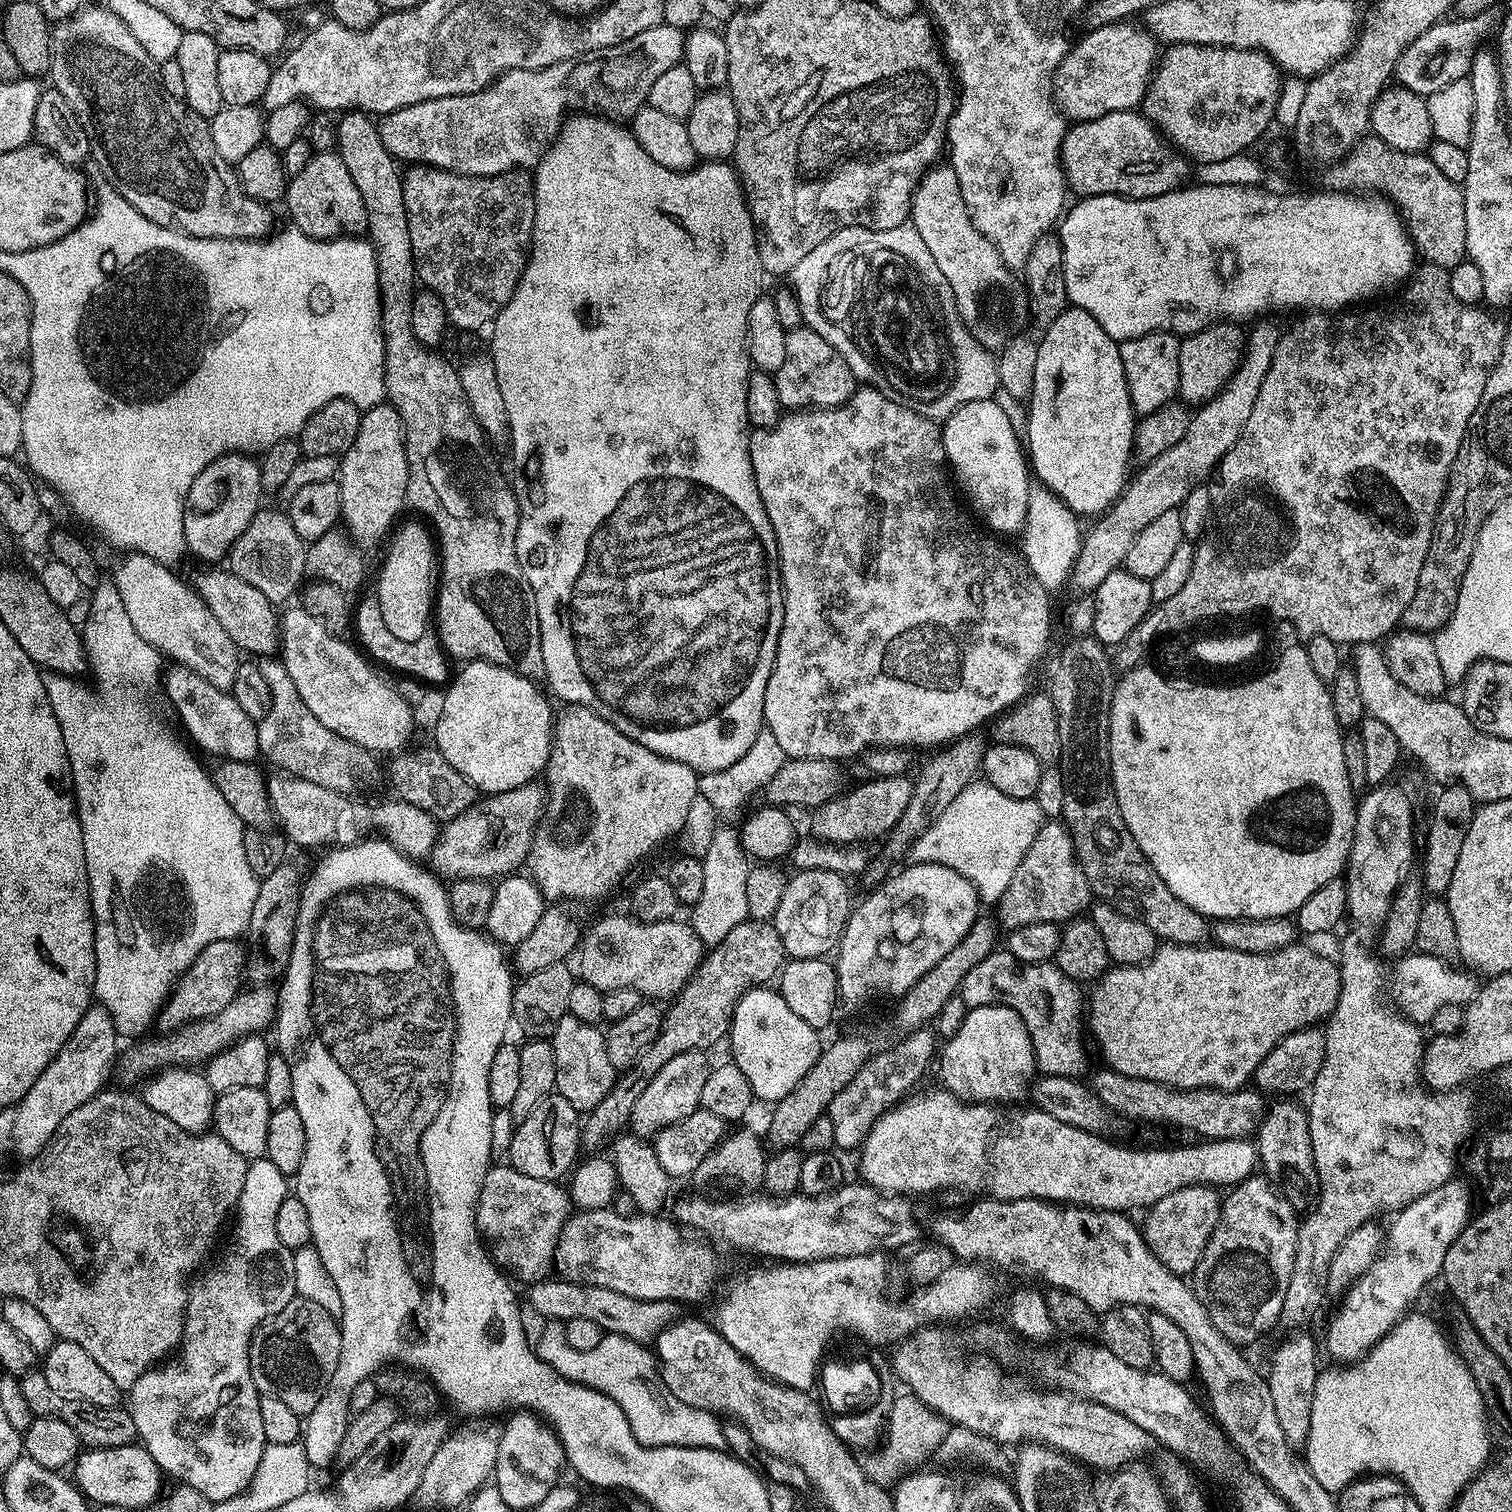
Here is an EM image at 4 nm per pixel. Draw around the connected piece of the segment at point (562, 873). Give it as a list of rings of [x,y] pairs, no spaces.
[[[564,704],[561,709],[561,712],[559,709],[558,715],[554,720],[552,753],[548,759],[546,769],[546,777],[548,776],[548,784],[546,783],[546,809],[543,819],[540,820],[539,827],[536,828],[536,837],[532,843],[532,849],[526,864],[527,867],[532,867],[532,872],[530,871],[531,879],[536,881],[536,886],[540,889],[545,901],[555,902],[562,901],[565,898],[573,898],[581,902],[587,902],[587,900],[594,899],[595,896],[606,895],[651,848],[656,847],[670,836],[674,835],[673,837],[675,837],[684,831],[684,823],[686,822],[686,814],[690,810],[690,802],[694,802],[694,798],[698,794],[698,773],[682,762],[654,754],[654,750],[646,750],[646,746],[634,742],[626,734],[619,732],[610,722],[606,722],[606,718],[602,718],[597,712],[590,710],[586,706]]]

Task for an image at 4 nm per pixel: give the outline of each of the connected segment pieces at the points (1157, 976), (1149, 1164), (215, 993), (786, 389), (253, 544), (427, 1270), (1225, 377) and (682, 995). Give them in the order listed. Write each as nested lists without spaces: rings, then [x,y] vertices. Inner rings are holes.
[[[1297,942],[1279,948],[1273,952],[1262,954],[1242,954],[1242,950],[1230,950],[1219,946],[1207,948],[1207,943],[1199,944],[1169,944],[1161,943],[1155,954],[1144,964],[1122,964],[1109,967],[1108,971],[1091,985],[1092,993],[1086,996],[1086,1021],[1100,1052],[1104,1055],[1103,1063],[1111,1068],[1113,1072],[1136,1078],[1138,1080],[1149,1080],[1155,1084],[1162,1084],[1167,1088],[1179,1090],[1197,1090],[1208,1088],[1217,1092],[1234,1092],[1245,1087],[1244,1084],[1253,1079],[1258,1066],[1282,1042],[1285,1036],[1300,1032],[1304,1028],[1310,1028],[1327,1021],[1332,1015],[1338,1002],[1340,993],[1340,966],[1335,959],[1323,956],[1312,948],[1307,948],[1303,942]]]
[[[947,1090],[940,1092],[924,1092],[921,1096],[909,1095],[900,1101],[896,1107],[885,1112],[879,1122],[870,1130],[870,1134],[860,1145],[860,1176],[859,1179],[875,1191],[883,1194],[895,1194],[900,1198],[909,1198],[915,1192],[936,1192],[939,1188],[948,1188],[951,1184],[964,1184],[967,1180],[980,1180],[988,1176],[988,1184],[992,1187],[991,1195],[998,1200],[1047,1200],[1059,1202],[1065,1206],[1083,1206],[1085,1208],[1099,1208],[1106,1212],[1117,1210],[1129,1210],[1128,1208],[1140,1208],[1160,1203],[1162,1198],[1172,1196],[1174,1190],[1182,1190],[1191,1184],[1202,1184],[1205,1186],[1235,1186],[1247,1180],[1249,1176],[1257,1171],[1260,1164],[1260,1155],[1256,1152],[1255,1143],[1251,1139],[1226,1138],[1225,1140],[1204,1140],[1190,1144],[1186,1148],[1122,1148],[1118,1144],[1110,1144],[1103,1140],[1092,1130],[1075,1128],[1066,1122],[1058,1122],[1058,1118],[1050,1118],[1050,1114],[1040,1111],[1039,1108],[1029,1107],[1029,1112],[1024,1108],[1012,1108],[1016,1106],[1005,1106],[1000,1102],[965,1102],[956,1093]]]
[[[236,940],[210,942],[210,946],[206,946],[198,958],[194,958],[192,965],[176,981],[154,1021],[155,1027],[170,1032],[166,1034],[176,1034],[226,1010],[242,988],[244,954],[245,949]]]
[[[803,326],[788,333],[786,362],[774,373],[780,407],[784,410],[836,408],[856,393],[858,381],[837,345],[822,338],[813,328]]]
[[[264,506],[254,514],[250,526],[246,526],[246,530],[242,530],[242,534],[232,543],[232,549],[228,551],[226,557],[226,564],[235,576],[242,578],[242,582],[250,582],[250,586],[254,586],[254,590],[262,590],[262,594],[266,594],[268,600],[279,602],[279,600],[290,599],[295,592],[297,595],[306,576],[305,551],[306,542],[300,537],[298,530],[294,530],[287,511],[280,509],[279,512],[276,508]]]
[[[385,838],[378,840],[361,839],[359,842],[347,846],[336,846],[321,858],[316,864],[316,869],[308,876],[308,881],[301,883],[298,888],[298,903],[296,905],[296,928],[292,931],[292,949],[288,958],[288,964],[284,968],[284,974],[278,984],[278,999],[276,1002],[276,1028],[275,1047],[286,1058],[286,1062],[292,1066],[292,1077],[294,1078],[294,1090],[292,1091],[292,1103],[296,1105],[298,1114],[302,1114],[302,1122],[306,1126],[306,1158],[302,1158],[302,1166],[294,1177],[294,1194],[306,1206],[306,1214],[310,1214],[310,1234],[312,1235],[311,1247],[318,1250],[318,1258],[326,1266],[330,1278],[334,1278],[334,1286],[338,1286],[338,1295],[342,1298],[342,1314],[338,1317],[340,1326],[340,1337],[342,1338],[342,1350],[338,1354],[338,1371],[340,1374],[348,1376],[360,1376],[363,1380],[375,1377],[380,1369],[393,1365],[395,1362],[427,1372],[436,1381],[441,1393],[448,1396],[464,1408],[477,1408],[480,1412],[492,1412],[506,1404],[528,1404],[527,1411],[532,1414],[541,1413],[547,1409],[550,1398],[550,1378],[554,1369],[546,1362],[542,1362],[536,1355],[533,1345],[528,1344],[528,1336],[524,1333],[524,1320],[520,1317],[520,1308],[516,1305],[516,1294],[512,1290],[512,1284],[507,1275],[497,1267],[495,1261],[491,1259],[483,1241],[480,1239],[480,1232],[476,1228],[476,1203],[479,1201],[480,1188],[483,1186],[483,1179],[490,1165],[494,1160],[494,1153],[491,1148],[491,1124],[493,1115],[492,1099],[490,1098],[490,1064],[494,1062],[494,1054],[498,1054],[500,1045],[505,1043],[504,1031],[508,1028],[508,1023],[513,1023],[512,1015],[512,993],[514,991],[513,965],[504,957],[505,945],[499,940],[493,939],[483,931],[475,928],[465,928],[459,923],[452,913],[452,906],[448,901],[448,888],[440,885],[435,880],[437,877],[424,869],[423,863],[417,862],[411,856],[405,856],[399,849],[395,848],[391,841]]]
[[[1221,322],[1211,324],[1201,332],[1193,332],[1180,340],[1180,353],[1178,354],[1178,370],[1180,371],[1179,395],[1189,405],[1199,406],[1213,400],[1224,384],[1235,374],[1240,364],[1240,357],[1244,355],[1246,343],[1245,333],[1240,332],[1241,325],[1236,322]]]
[[[744,920],[720,944],[715,945],[700,961],[694,975],[684,984],[683,990],[676,993],[672,1004],[663,1013],[664,1021],[658,1038],[646,1046],[646,1050],[629,1068],[617,1075],[614,1086],[596,1109],[587,1113],[582,1124],[582,1140],[592,1150],[596,1150],[604,1138],[613,1137],[629,1127],[634,1106],[642,1090],[654,1082],[654,1074],[670,1062],[680,1052],[709,1050],[720,1039],[729,1035],[732,1027],[732,1015],[741,996],[757,986],[768,986],[779,977],[781,968],[786,963],[786,953],[782,938],[778,938],[775,923],[766,920]]]

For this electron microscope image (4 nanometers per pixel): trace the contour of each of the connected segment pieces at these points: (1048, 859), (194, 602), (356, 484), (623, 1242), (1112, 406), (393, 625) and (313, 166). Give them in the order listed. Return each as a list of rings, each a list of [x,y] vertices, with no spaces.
[[[1052,818],[1041,824],[1030,850],[1022,858],[1010,886],[998,902],[998,920],[1005,929],[1021,928],[1038,922],[1057,926],[1089,911],[1094,893],[1082,866],[1076,860],[1076,847],[1067,823]]]
[[[143,554],[125,555],[125,560],[116,568],[116,584],[114,590],[122,598],[122,606],[126,614],[130,614],[130,622],[134,630],[147,644],[154,646],[169,661],[194,670],[210,686],[231,689],[234,674],[238,674],[238,666],[242,662],[241,649],[222,630],[218,618],[202,602],[202,598],[193,587],[183,584],[170,569],[167,563],[157,557]]]
[[[375,404],[361,415],[354,442],[339,457],[338,483],[342,490],[340,514],[355,541],[372,544],[393,531],[392,523],[408,499],[408,463],[402,418],[392,404]]]
[[[611,1207],[569,1215],[553,1250],[555,1275],[566,1283],[614,1290],[640,1300],[702,1299],[712,1284],[713,1249],[683,1240],[681,1229],[662,1217],[623,1216]]]
[[[1071,306],[1065,308],[1062,314],[1058,314],[1058,318],[1054,318],[1054,322],[1047,324],[1043,332],[1044,337],[1039,337],[1036,345],[1032,395],[1027,397],[1026,400],[1026,405],[1028,404],[1028,440],[1026,436],[1026,452],[1030,457],[1030,468],[1034,473],[1035,479],[1051,491],[1057,499],[1061,500],[1065,507],[1074,512],[1077,517],[1085,518],[1084,516],[1092,516],[1091,518],[1096,518],[1107,512],[1120,499],[1121,493],[1130,479],[1128,459],[1134,456],[1133,440],[1136,434],[1138,416],[1137,413],[1132,411],[1120,345],[1114,338],[1110,338],[1110,334],[1106,334],[1106,330],[1102,330],[1102,326],[1098,326],[1098,322],[1093,316],[1086,314],[1086,310]]]
[[[408,524],[400,533],[391,537],[388,557],[380,568],[380,581],[376,584],[375,603],[382,608],[383,621],[396,638],[406,643],[421,637],[420,628],[430,626],[434,616],[434,580],[432,563],[437,563],[438,552],[434,547],[434,536],[420,524]]]
[[[335,151],[317,152],[312,155],[310,162],[306,162],[306,166],[302,166],[302,170],[298,170],[298,174],[291,177],[286,184],[286,201],[288,200],[288,212],[292,215],[291,223],[300,231],[305,232],[308,237],[314,240],[334,240],[337,238],[352,238],[357,234],[363,233],[368,226],[368,215],[366,214],[366,206],[362,206],[362,194],[358,194],[358,186],[354,186],[354,178],[350,178],[350,170],[346,170],[346,162],[342,162],[342,158]]]

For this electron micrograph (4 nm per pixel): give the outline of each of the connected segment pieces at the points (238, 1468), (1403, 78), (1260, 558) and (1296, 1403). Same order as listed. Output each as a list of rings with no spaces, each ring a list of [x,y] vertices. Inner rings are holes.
[[[266,1158],[253,1160],[246,1170],[246,1186],[242,1188],[242,1198],[238,1205],[238,1217],[240,1222],[236,1226],[236,1245],[228,1252],[228,1257],[224,1260],[221,1268],[216,1268],[213,1272],[208,1272],[200,1281],[197,1279],[191,1285],[188,1294],[188,1310],[184,1314],[184,1339],[178,1349],[179,1355],[184,1355],[184,1372],[160,1372],[161,1370],[153,1370],[144,1372],[140,1376],[138,1382],[130,1390],[132,1396],[132,1404],[130,1403],[130,1411],[134,1418],[134,1426],[136,1427],[136,1435],[142,1447],[151,1454],[154,1462],[159,1466],[161,1473],[170,1475],[176,1479],[181,1485],[198,1490],[198,1494],[202,1494],[207,1500],[212,1501],[213,1505],[222,1503],[223,1500],[234,1499],[236,1496],[247,1493],[250,1485],[258,1473],[261,1471],[260,1464],[263,1461],[263,1452],[266,1445],[264,1439],[264,1427],[262,1426],[262,1410],[260,1409],[261,1394],[254,1386],[254,1378],[250,1370],[250,1354],[248,1347],[252,1341],[254,1330],[267,1316],[278,1314],[278,1310],[282,1310],[282,1306],[286,1306],[286,1302],[290,1302],[296,1297],[296,1287],[294,1286],[294,1258],[292,1257],[293,1249],[282,1246],[282,1241],[278,1238],[278,1230],[274,1230],[274,1218],[278,1218],[278,1206],[282,1206],[282,1202],[290,1194],[289,1177],[282,1174],[282,1170],[278,1170],[278,1166],[274,1166],[274,1162],[270,1162]]]
[[[1481,14],[1459,18],[1445,19],[1443,22],[1430,26],[1426,34],[1414,38],[1404,47],[1404,53],[1398,58],[1394,80],[1401,88],[1422,97],[1433,96],[1442,86],[1450,86],[1450,82],[1465,79],[1472,69],[1473,54],[1478,50],[1476,39],[1491,26],[1491,15]]]
[[[1425,263],[1423,267],[1424,276],[1417,275],[1416,284],[1409,283],[1409,288],[1401,294],[1400,300],[1382,309],[1377,316],[1372,312],[1345,311],[1341,315],[1345,316],[1337,322],[1332,332],[1332,320],[1328,317],[1331,315],[1312,310],[1301,315],[1304,317],[1289,332],[1287,329],[1281,335],[1274,350],[1274,362],[1270,362],[1270,370],[1266,374],[1266,382],[1262,382],[1254,410],[1250,410],[1250,419],[1238,442],[1234,442],[1232,449],[1221,458],[1218,465],[1220,504],[1224,508],[1213,510],[1200,541],[1195,541],[1194,566],[1190,566],[1190,576],[1186,578],[1182,590],[1177,590],[1171,598],[1166,598],[1166,602],[1153,607],[1143,623],[1130,630],[1130,634],[1115,649],[1114,668],[1115,671],[1117,668],[1117,673],[1129,672],[1132,667],[1142,663],[1145,653],[1143,641],[1156,636],[1159,630],[1177,629],[1197,617],[1220,612],[1220,608],[1262,606],[1273,619],[1280,618],[1292,624],[1296,631],[1301,632],[1302,637],[1325,635],[1339,646],[1383,641],[1403,621],[1406,606],[1410,606],[1410,598],[1414,598],[1414,590],[1418,590],[1419,574],[1427,562],[1440,504],[1447,494],[1448,479],[1455,459],[1458,458],[1459,447],[1468,431],[1471,415],[1476,408],[1481,407],[1488,372],[1494,365],[1494,349],[1503,346],[1506,331],[1505,325],[1496,324],[1495,318],[1487,312],[1487,307],[1463,304],[1454,298],[1454,293],[1450,291],[1449,269],[1430,263]],[[1388,484],[1392,484],[1392,488],[1404,496],[1408,512],[1388,512]]]
[[[1306,1330],[1295,1331],[1298,1333],[1288,1337],[1277,1348],[1272,1358],[1270,1374],[1267,1373],[1266,1376],[1282,1432],[1295,1448],[1303,1447],[1308,1438],[1314,1390],[1320,1373],[1314,1340],[1304,1331]]]

